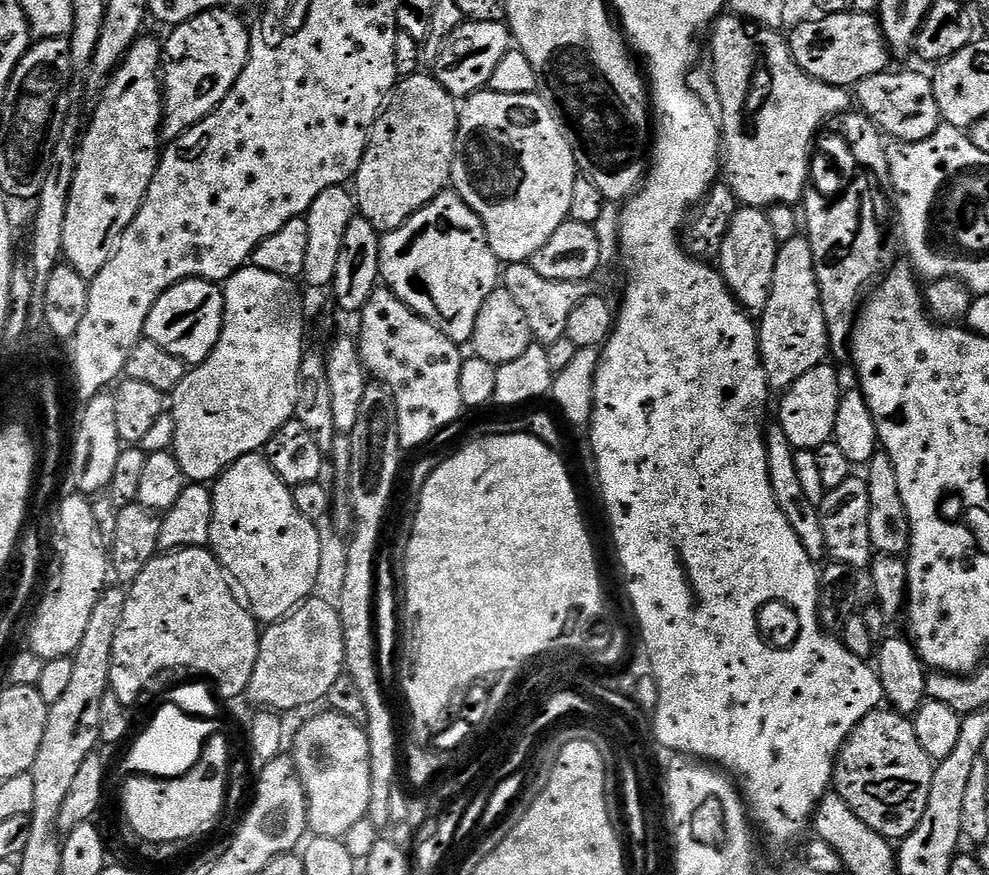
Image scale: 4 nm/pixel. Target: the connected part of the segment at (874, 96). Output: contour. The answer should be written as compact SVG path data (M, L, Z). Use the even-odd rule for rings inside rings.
M892 71L870 74L870 78L859 80L854 86L855 103L859 111L869 120L873 120L885 137L893 141L922 142L930 138L942 122L938 102L934 98L932 77L927 71L925 73Z

